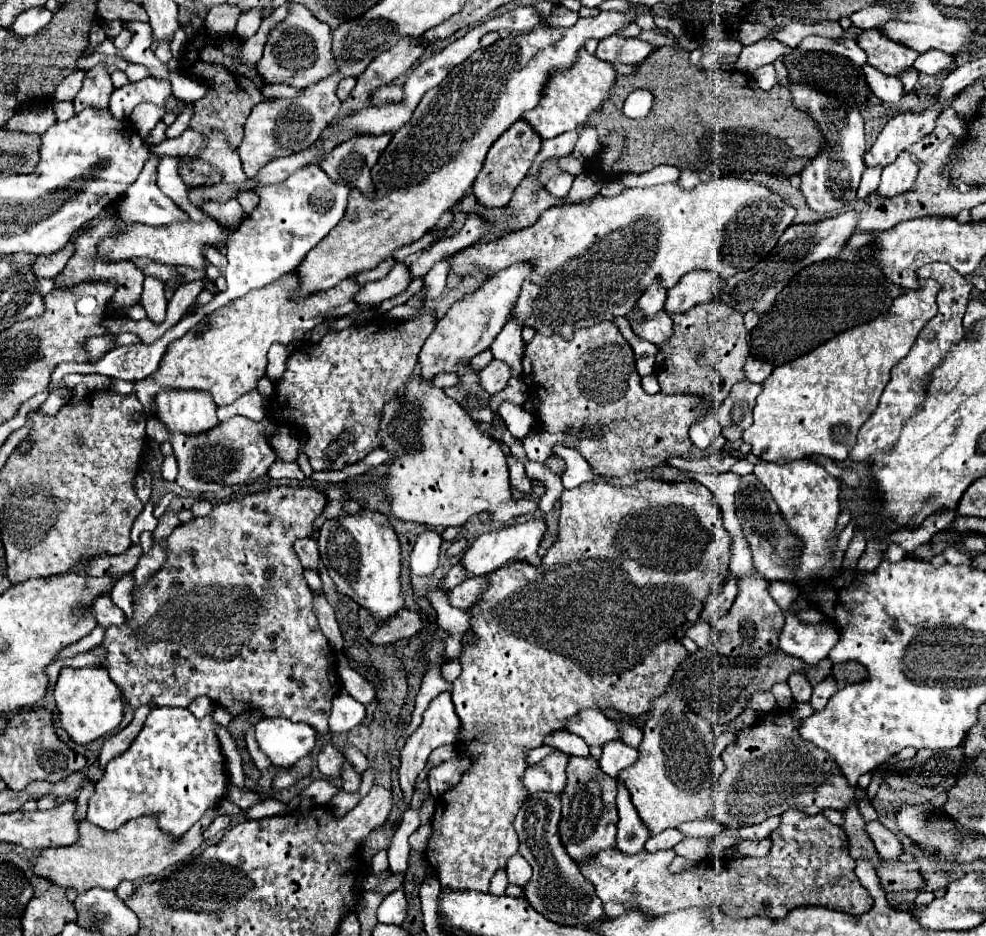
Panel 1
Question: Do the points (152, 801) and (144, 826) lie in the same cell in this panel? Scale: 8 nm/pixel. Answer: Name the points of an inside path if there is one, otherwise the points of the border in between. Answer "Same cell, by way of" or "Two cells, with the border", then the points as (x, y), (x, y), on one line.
Two cells, with the border (125, 824), (128, 820), (136, 820), (137, 817), (154, 816), (155, 819), (158, 820), (158, 828), (161, 828), (163, 832)

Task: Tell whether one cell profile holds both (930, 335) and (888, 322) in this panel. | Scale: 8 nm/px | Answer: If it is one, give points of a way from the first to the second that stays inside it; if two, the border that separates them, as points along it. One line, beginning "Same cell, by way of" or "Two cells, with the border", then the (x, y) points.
Two cells, with the border (894, 366), (909, 354), (921, 329), (927, 324), (929, 319), (932, 319), (937, 314), (937, 296)

